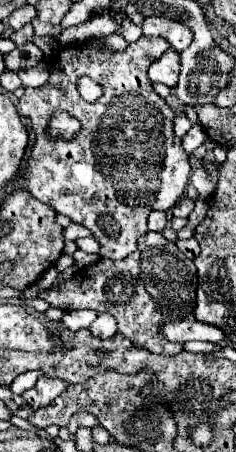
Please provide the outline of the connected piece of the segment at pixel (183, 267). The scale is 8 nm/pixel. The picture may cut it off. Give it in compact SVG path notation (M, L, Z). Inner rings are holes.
M146 232L138 238L138 248L122 260L98 260L92 266L76 270L70 280L64 280L50 292L40 292L38 298L46 300L52 308L78 310L90 308L98 314L110 312L122 336L152 354L170 356L178 352L178 344L166 340L160 326L166 320L184 320L194 314L198 276L196 266L186 258L174 242L166 240L160 232ZM172 308L172 314L168 314Z

